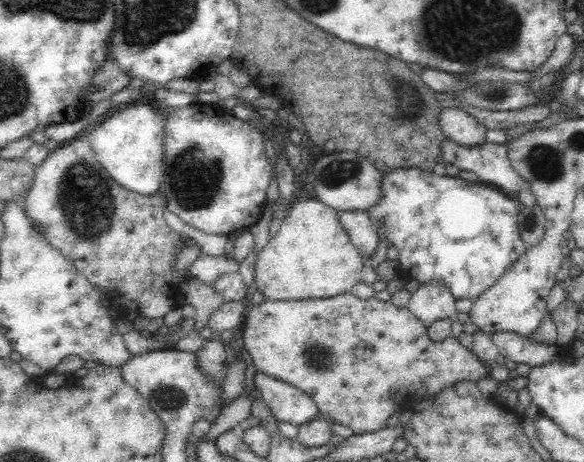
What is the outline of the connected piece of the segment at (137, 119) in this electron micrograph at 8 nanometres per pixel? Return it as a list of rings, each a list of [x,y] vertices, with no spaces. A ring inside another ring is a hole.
[[[146,104],[126,105],[100,124],[90,128],[84,135],[101,168],[117,182],[119,186],[140,195],[160,193],[162,172],[164,171],[163,152],[165,119],[158,110]]]

